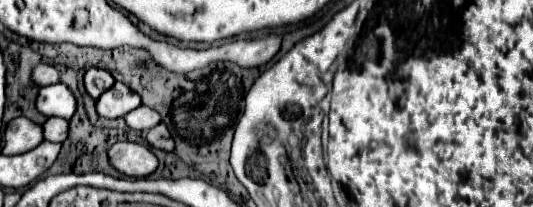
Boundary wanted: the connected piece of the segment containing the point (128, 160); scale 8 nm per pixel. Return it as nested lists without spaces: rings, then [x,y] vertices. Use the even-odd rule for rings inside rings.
[[[114,143],[108,151],[110,163],[124,173],[126,177],[148,177],[156,171],[158,167],[158,157],[150,151],[150,147],[140,145],[140,143]]]

